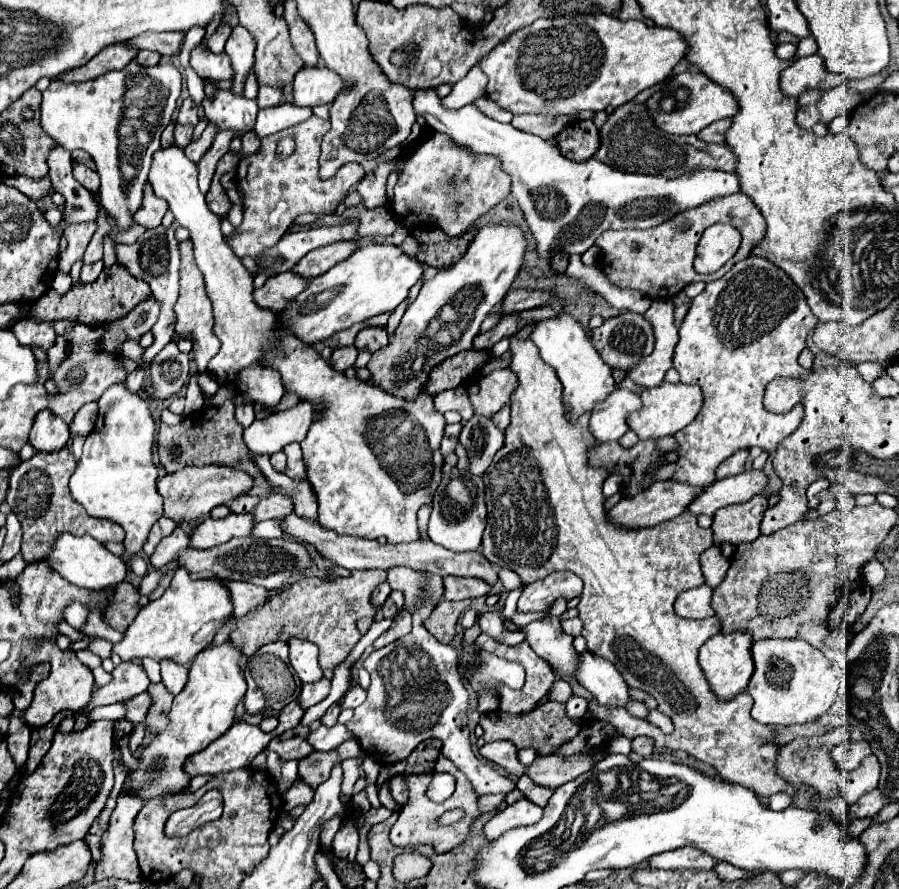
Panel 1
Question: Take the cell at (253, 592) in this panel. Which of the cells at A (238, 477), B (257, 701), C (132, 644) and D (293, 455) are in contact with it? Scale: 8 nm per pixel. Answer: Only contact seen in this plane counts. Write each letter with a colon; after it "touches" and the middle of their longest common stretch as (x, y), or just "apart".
A: apart
B: apart
C: touches (230, 596)
D: apart

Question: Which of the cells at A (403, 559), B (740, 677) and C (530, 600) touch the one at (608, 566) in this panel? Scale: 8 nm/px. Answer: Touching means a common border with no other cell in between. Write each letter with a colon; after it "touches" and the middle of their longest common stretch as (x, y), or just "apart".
A: touches (487, 558)
B: touches (705, 676)
C: touches (559, 570)

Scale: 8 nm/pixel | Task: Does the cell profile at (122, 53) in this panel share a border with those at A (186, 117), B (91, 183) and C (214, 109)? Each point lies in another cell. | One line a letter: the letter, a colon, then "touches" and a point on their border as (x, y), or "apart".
A: apart
B: apart
C: apart

